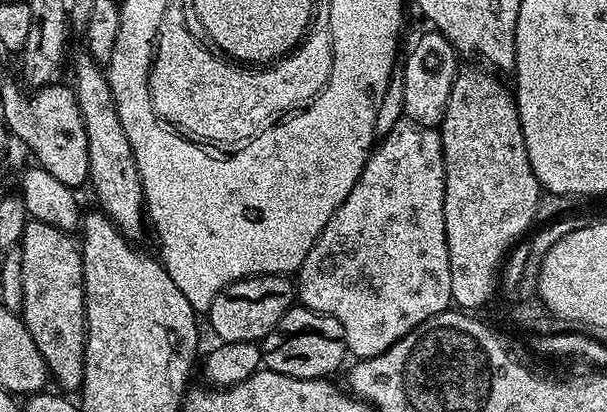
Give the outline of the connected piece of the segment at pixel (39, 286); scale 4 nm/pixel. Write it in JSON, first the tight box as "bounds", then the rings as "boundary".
{"bounds":[20,221,86,392],"boundary":[[[27,221],[20,249],[22,251],[22,275],[24,276],[24,304],[20,311],[20,317],[28,332],[31,334],[32,340],[35,342],[36,348],[39,349],[40,356],[43,357],[44,364],[49,370],[49,377],[52,379],[53,385],[58,385],[57,389],[62,392],[81,391],[82,381],[84,380],[84,352],[86,351],[86,301],[84,300],[84,284],[82,283],[82,252],[77,241],[74,242],[69,233],[60,229],[59,226],[52,224],[44,224],[43,222]]]}

